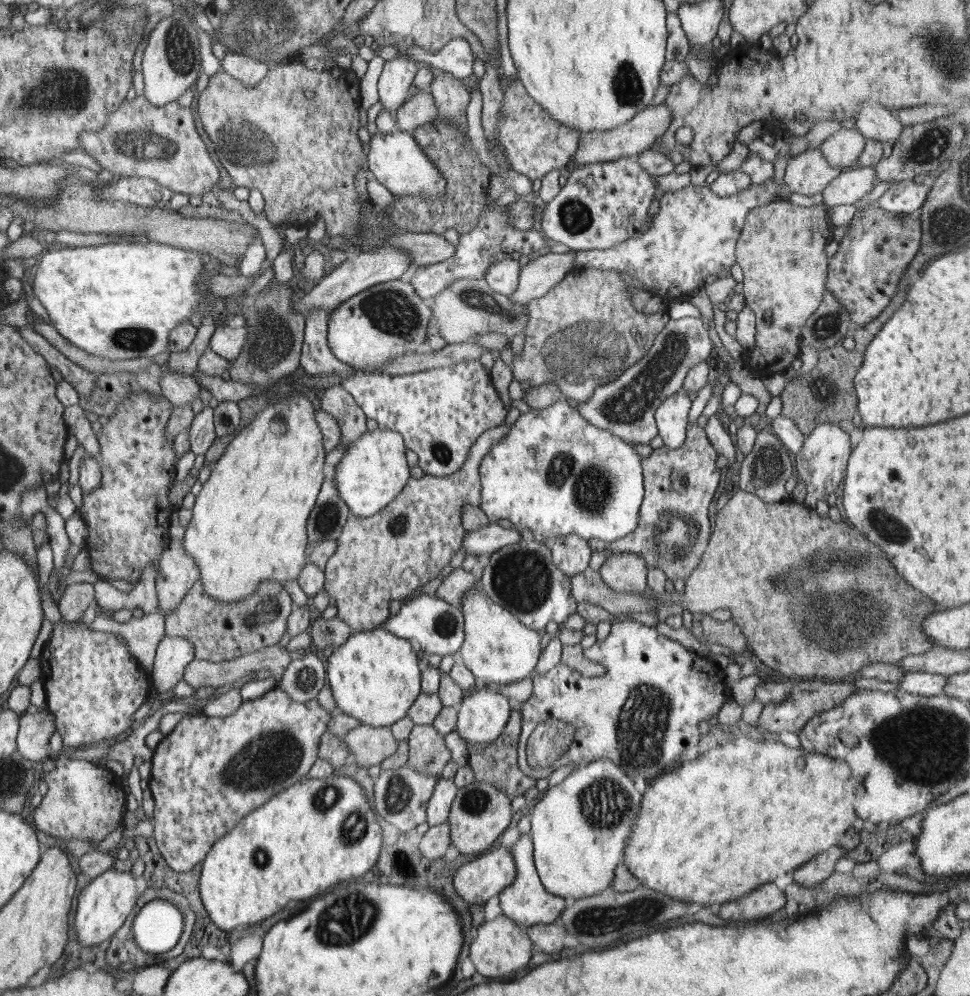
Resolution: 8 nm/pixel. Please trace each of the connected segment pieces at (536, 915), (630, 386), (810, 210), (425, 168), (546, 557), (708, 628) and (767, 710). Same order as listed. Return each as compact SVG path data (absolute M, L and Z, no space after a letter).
M522 833L519 840L512 846L511 853L515 862L516 874L514 882L507 886L499 895L499 905L511 921L522 928L535 924L558 922L561 912L566 908L562 897L548 892L541 883L533 859L533 840L530 834Z
M686 316L680 319L670 319L666 326L657 334L651 349L634 366L629 366L617 379L606 382L594 389L592 396L582 403L576 403L578 412L596 428L609 430L611 434L632 444L650 444L650 440L658 436L655 421L656 409L666 397L679 393L687 374L693 366L711 361L713 340L707 327L698 317Z
M777 200L753 208L746 215L741 237L737 240L735 255L744 274L745 304L755 314L756 319L755 346L746 348L745 358L759 377L761 374L782 373L791 366L791 362L800 358L800 335L803 326L820 306L826 289L829 258L824 248L830 239L840 241L849 231L849 224L833 227L828 210L829 206L824 202L802 207L790 203L789 200Z
M395 130L383 134L377 132L371 136L368 148L368 166L370 166L371 177L376 178L393 195L415 196L422 194L429 198L439 198L445 194L447 180L439 173L438 167L422 154L422 148L414 140L414 135L409 131Z
M533 540L507 544L490 556L482 573L481 590L532 631L546 628L549 622L561 624L577 609L577 600L571 593L571 577L553 564L550 551L549 543Z
M705 614L701 621L702 632L708 643L727 646L732 654L735 655L735 660L743 659L742 654L747 649L748 638L742 634L742 630L740 630L734 620L719 621L712 618L709 614Z
M860 671L846 674L842 678L802 678L801 681L794 682L794 691L791 691L789 698L781 704L765 705L758 718L758 726L761 730L773 731L774 734L779 734L780 731L796 731L802 730L807 722L816 715L822 714L822 711L830 710L833 707L840 705L847 697L856 691L856 685L853 684L861 678Z

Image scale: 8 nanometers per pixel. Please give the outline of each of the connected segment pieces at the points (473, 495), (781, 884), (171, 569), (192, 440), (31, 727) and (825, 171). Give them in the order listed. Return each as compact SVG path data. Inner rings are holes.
M495 426L481 434L469 450L469 457L462 468L454 474L436 477L425 474L422 478L410 477L402 494L398 495L386 509L369 518L350 516L344 532L337 542L337 549L326 564L325 591L336 600L338 614L344 624L350 626L353 633L372 631L378 628L388 618L388 602L398 596L408 596L410 586L424 586L434 580L441 570L450 564L453 556L462 548L466 532L462 525L462 508L466 504L476 506L481 504L481 480L479 466L485 454L504 438L513 426Z
M738 740L726 746L718 746L718 764L710 764L708 762L708 752L702 754L700 758L694 761L684 761L676 764L672 770L660 777L656 777L646 789L643 797L641 798L641 809L639 810L638 817L634 819L633 829L628 835L625 844L625 855L623 862L627 869L639 880L640 886L647 886L656 892L672 896L675 900L683 900L684 902L692 902L692 904L704 904L709 907L711 904L724 904L738 899L741 896L748 894L750 890L758 888L767 882L773 882L780 891L785 892L787 887L793 882L794 871L808 862L811 858L818 856L832 848L836 847L838 840L844 833L853 826L856 812L850 806L850 800L842 800L840 792L844 792L842 788L846 784L850 784L850 768L844 768L842 762L834 762L828 760L825 754L805 750L805 748L786 747L780 741L756 742L751 740Z
M175 540L163 550L159 568L160 575L155 579L157 612L167 618L167 614L180 606L183 596L200 579L200 569L186 553L181 541Z
M203 407L203 410L193 418L188 431L189 445L194 454L206 454L212 442L218 438L214 424L214 409Z
M42 708L39 714L22 715L21 733L18 734L18 752L24 760L36 763L50 755L49 738L56 730L52 715Z
M820 147L808 149L794 158L790 158L785 170L785 184L796 194L812 196L826 188L842 171L842 168L828 165Z

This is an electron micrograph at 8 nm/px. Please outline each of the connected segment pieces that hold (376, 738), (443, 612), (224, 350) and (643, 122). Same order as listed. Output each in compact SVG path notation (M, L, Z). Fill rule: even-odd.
M360 725L349 730L344 736L349 753L357 757L357 761L363 765L380 765L381 762L392 756L399 745L393 735L391 727Z
M425 594L414 595L404 602L400 611L396 615L390 615L389 621L386 621L386 631L397 635L398 638L404 638L410 641L416 648L422 651L430 652L430 654L438 654L438 656L456 655L464 642L464 617L460 606L451 605L449 602L442 600L436 596Z
M217 323L209 348L229 361L239 358L248 338L247 330L248 327L230 328L224 323Z
M666 105L650 106L641 110L632 120L625 122L618 128L604 132L587 132L580 135L579 144L574 153L575 162L579 165L588 165L598 162L610 162L620 158L636 157L644 151L650 150L655 140L666 132L673 118L673 110Z

